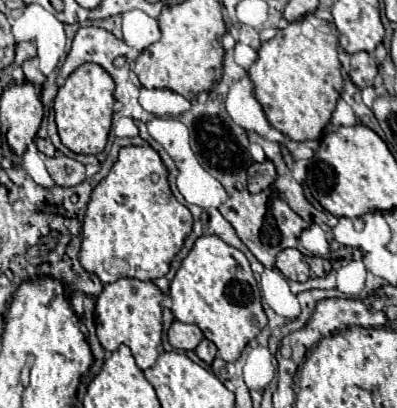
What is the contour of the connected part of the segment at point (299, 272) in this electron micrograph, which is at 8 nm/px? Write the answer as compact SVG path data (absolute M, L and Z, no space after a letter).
M284 249L276 257L276 267L280 273L292 281L308 281L310 279L310 267L306 263L306 257L298 249Z

